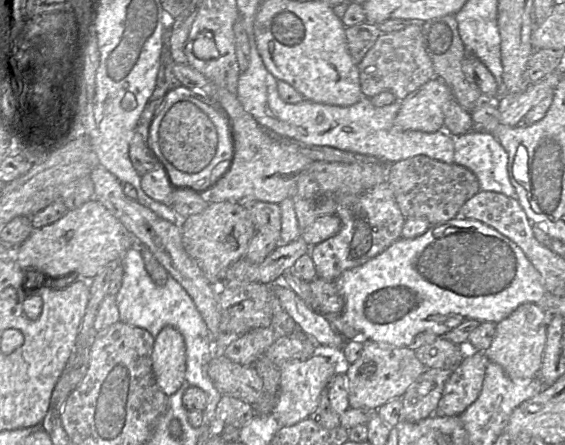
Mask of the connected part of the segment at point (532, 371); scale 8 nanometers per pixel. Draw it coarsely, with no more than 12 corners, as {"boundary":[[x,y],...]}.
{"boundary":[[527,302],[485,351],[512,378],[539,375],[549,315]]}

